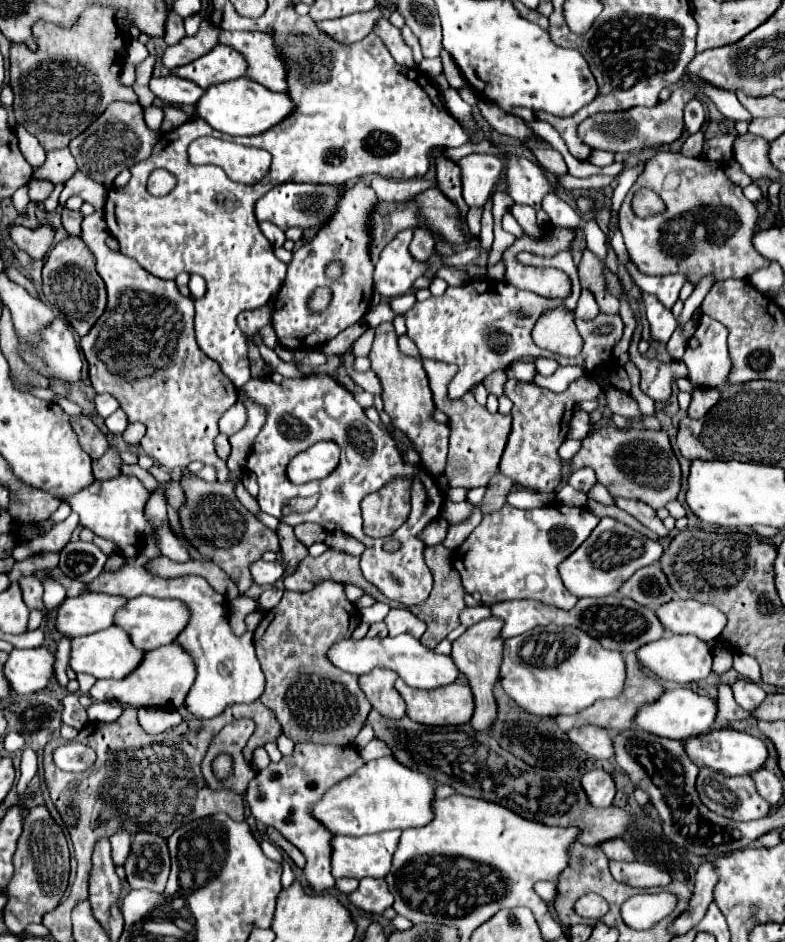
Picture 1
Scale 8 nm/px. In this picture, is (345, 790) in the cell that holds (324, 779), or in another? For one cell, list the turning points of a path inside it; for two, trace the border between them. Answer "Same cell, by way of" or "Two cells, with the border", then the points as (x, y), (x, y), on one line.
Two cells, with the border (335, 836), (313, 816), (312, 807), (320, 801), (330, 787), (339, 783), (342, 779), (353, 775), (365, 763)

